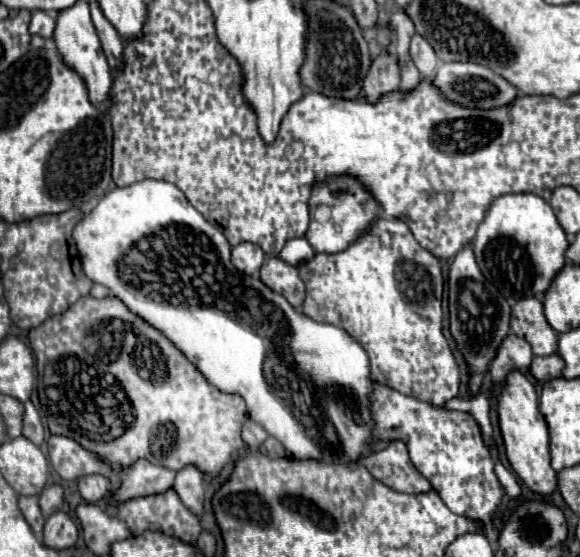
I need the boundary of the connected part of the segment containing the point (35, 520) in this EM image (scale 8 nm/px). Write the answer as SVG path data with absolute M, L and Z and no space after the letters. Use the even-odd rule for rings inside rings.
M20 496L18 498L18 506L26 518L26 522L30 524L32 532L36 534L38 540L42 540L42 530L44 530L44 516L42 516L42 510L40 510L40 504L38 504L38 498L36 496Z

